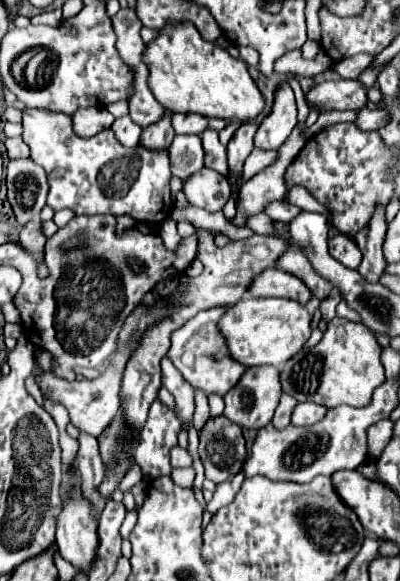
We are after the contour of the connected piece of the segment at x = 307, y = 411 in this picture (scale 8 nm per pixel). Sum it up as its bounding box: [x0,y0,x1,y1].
[293,403,327,427]

